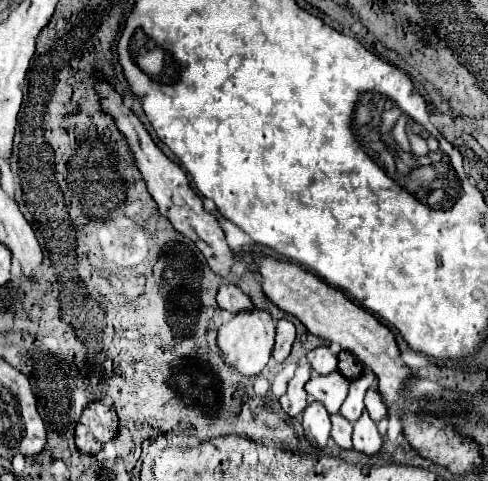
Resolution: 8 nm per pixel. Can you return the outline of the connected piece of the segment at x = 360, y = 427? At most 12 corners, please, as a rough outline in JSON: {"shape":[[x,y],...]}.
{"shape":[[362,412],[354,422],[354,448],[364,454],[376,454],[382,438],[376,422]]}

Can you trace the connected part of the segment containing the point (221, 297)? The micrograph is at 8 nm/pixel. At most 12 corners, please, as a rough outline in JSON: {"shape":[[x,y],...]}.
{"shape":[[236,284],[220,286],[216,302],[232,314],[252,310],[248,294]]}

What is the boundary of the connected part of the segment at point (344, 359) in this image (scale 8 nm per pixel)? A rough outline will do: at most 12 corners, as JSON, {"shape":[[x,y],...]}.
{"shape":[[352,352],[338,354],[338,370],[354,380],[364,366]]}

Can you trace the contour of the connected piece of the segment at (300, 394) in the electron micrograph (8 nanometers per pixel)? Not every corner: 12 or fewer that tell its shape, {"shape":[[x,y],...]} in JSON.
{"shape":[[300,364],[280,396],[288,416],[298,416],[308,406],[304,384],[310,380],[310,364]]}

